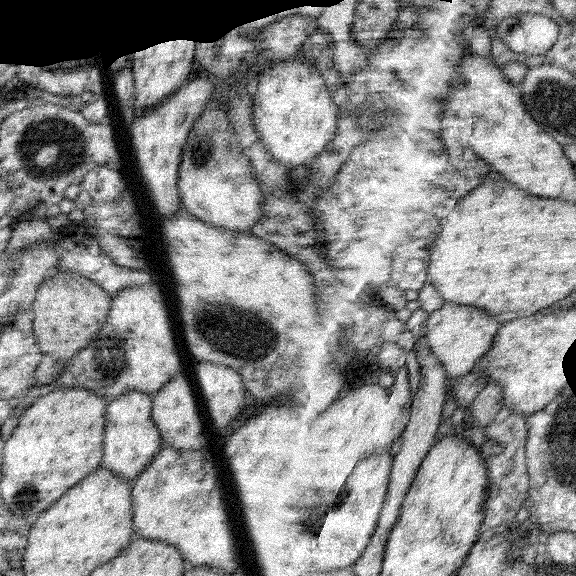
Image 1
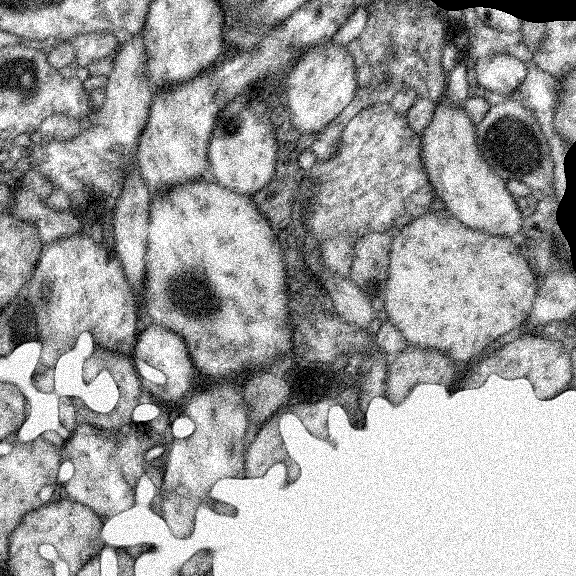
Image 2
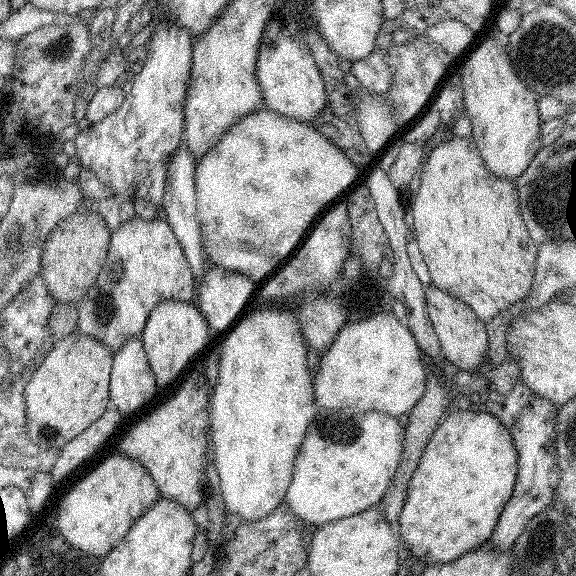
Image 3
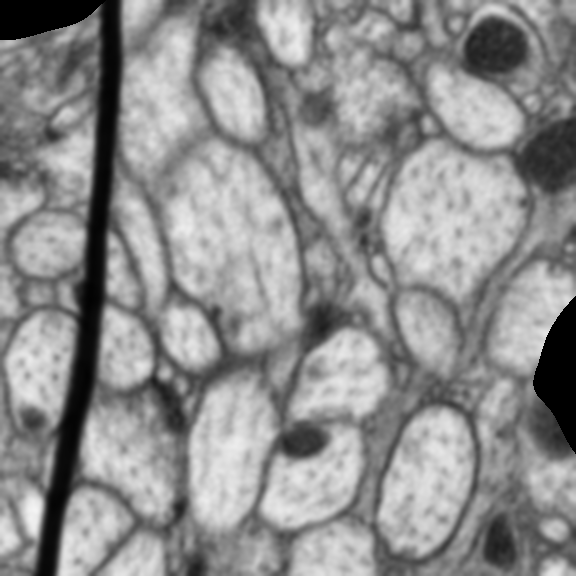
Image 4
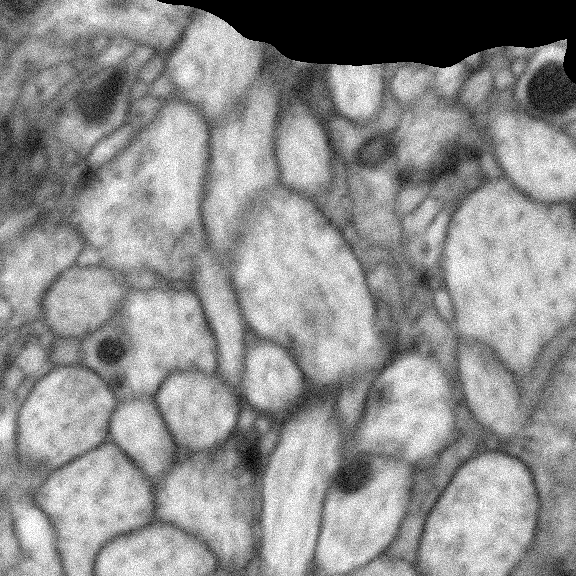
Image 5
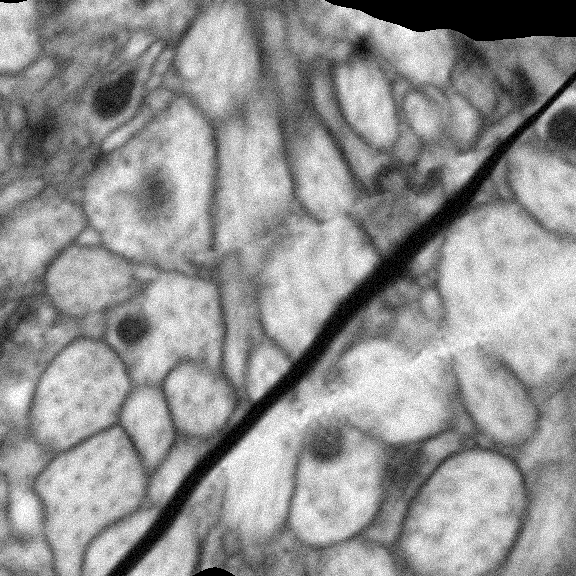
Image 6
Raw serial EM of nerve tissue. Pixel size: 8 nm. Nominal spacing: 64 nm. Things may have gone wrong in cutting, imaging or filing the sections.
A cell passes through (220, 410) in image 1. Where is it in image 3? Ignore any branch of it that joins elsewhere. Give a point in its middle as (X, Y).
(227, 302)

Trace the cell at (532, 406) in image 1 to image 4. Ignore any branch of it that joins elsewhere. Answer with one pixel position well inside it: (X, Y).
(531, 316)

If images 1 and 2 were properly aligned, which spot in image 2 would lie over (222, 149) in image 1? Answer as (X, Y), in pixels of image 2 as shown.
(253, 116)

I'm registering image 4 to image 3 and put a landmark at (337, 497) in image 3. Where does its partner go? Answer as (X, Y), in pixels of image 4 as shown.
(310, 502)

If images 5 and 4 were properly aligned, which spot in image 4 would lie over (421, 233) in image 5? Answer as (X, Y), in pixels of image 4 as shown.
(363, 200)

